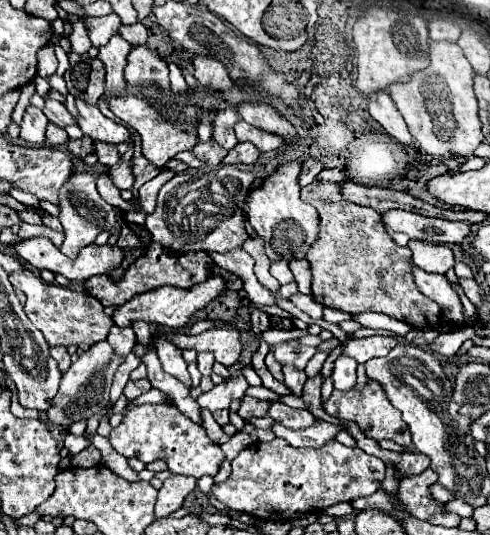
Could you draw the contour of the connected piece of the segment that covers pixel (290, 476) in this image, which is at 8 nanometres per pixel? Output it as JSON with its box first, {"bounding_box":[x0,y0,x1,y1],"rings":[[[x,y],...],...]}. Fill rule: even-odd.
{"bounding_box":[212,439,384,519],"rings":[[[284,439],[252,443],[232,459],[232,473],[226,481],[214,483],[212,497],[230,509],[250,513],[256,519],[296,519],[300,513],[320,513],[340,501],[354,501],[376,493],[384,481],[382,459],[364,453],[360,447],[346,447],[338,441],[310,449],[292,447]]]}

